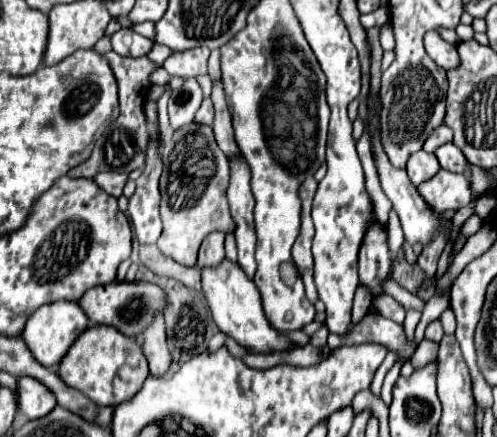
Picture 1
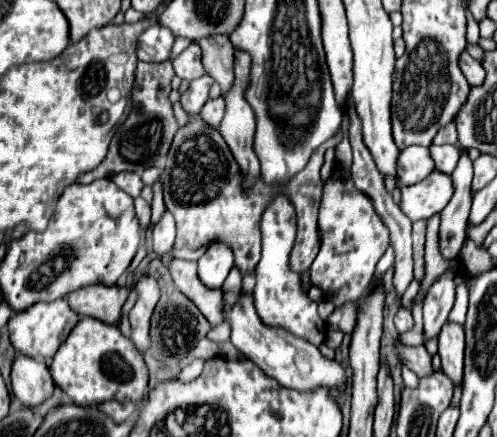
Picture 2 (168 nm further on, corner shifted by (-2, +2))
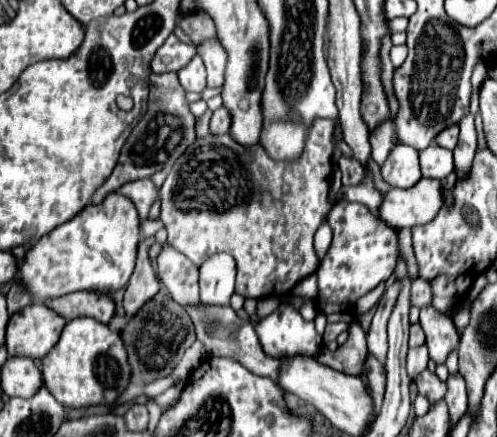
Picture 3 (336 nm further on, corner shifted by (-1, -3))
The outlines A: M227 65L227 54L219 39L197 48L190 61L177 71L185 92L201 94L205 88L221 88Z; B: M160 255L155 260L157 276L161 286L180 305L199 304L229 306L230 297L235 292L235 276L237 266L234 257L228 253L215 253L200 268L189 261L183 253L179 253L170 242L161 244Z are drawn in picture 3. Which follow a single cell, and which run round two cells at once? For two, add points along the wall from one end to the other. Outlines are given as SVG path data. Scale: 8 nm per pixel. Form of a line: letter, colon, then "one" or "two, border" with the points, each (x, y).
A: two, border (197, 53), (206, 71), (207, 87)
B: two, border (199, 268), (198, 296), (200, 302)

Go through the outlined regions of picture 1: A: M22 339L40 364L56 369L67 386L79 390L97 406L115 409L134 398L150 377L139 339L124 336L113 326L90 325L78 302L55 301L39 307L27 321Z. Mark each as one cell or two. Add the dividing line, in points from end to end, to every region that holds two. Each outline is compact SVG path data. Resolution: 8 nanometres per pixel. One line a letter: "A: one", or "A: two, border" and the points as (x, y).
A: two, border (89, 324), (68, 348), (56, 368)

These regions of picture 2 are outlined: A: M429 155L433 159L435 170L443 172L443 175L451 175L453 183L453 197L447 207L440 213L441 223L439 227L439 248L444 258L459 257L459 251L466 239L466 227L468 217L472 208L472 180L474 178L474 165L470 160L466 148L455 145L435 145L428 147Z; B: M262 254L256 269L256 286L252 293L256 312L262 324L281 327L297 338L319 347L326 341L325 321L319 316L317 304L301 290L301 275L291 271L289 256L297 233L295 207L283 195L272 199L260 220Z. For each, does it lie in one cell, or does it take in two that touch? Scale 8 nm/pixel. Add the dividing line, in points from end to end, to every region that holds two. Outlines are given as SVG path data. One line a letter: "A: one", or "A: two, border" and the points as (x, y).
A: two, border (460, 147), (458, 161), (449, 174)
B: one

